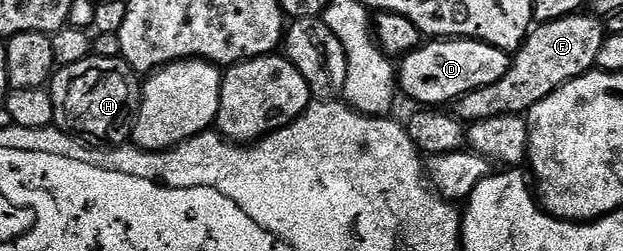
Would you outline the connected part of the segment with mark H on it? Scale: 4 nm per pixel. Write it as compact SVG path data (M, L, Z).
M91 54L74 65L60 67L50 80L50 90L54 101L55 126L64 134L80 140L85 145L99 145L104 149L123 147L131 140L136 111L140 108L142 83L137 72L123 59L107 59Z

